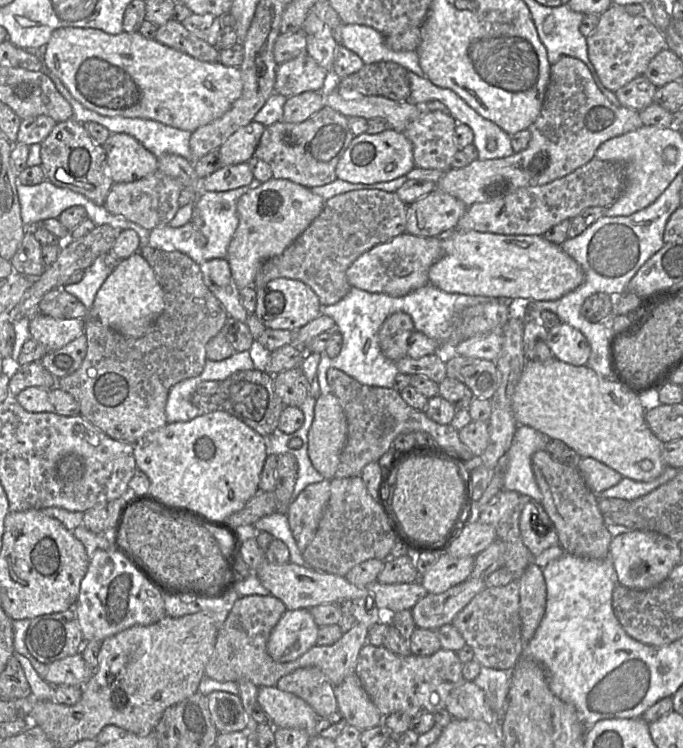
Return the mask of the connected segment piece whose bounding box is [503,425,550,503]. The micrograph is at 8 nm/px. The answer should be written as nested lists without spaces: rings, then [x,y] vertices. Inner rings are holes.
[[[518,425],[506,452],[506,471],[503,489],[515,491],[522,496],[541,503],[542,493],[532,470],[532,456],[539,450],[546,450],[550,438],[527,425]]]

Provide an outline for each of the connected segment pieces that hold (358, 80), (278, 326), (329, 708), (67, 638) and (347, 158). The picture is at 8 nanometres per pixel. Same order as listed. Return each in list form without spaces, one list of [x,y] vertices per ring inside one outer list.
[[[395,62],[364,64],[359,71],[330,86],[340,92],[383,96],[394,101],[406,101],[410,96],[408,71]]]
[[[277,278],[256,288],[255,316],[269,329],[297,331],[320,314],[320,301],[316,293],[306,284],[287,278]]]
[[[305,667],[279,679],[276,687],[305,701],[319,718],[338,711],[334,685],[317,667]]]
[[[73,609],[31,619],[26,633],[29,652],[43,664],[80,653],[85,640]]]
[[[390,128],[379,134],[354,137],[336,166],[336,177],[353,184],[375,184],[405,176],[414,167],[412,143],[403,132]]]

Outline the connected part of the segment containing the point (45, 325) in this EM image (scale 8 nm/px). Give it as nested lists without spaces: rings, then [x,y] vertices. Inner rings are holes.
[[[40,313],[31,316],[31,338],[42,343],[48,351],[58,350],[84,333],[85,319],[55,319]]]

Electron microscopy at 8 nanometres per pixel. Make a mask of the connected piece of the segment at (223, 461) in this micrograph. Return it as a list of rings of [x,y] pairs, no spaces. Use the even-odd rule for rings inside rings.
[[[218,410],[147,433],[134,444],[134,457],[137,469],[150,480],[146,494],[167,505],[188,507],[209,518],[225,520],[259,490],[267,453],[263,436]]]

